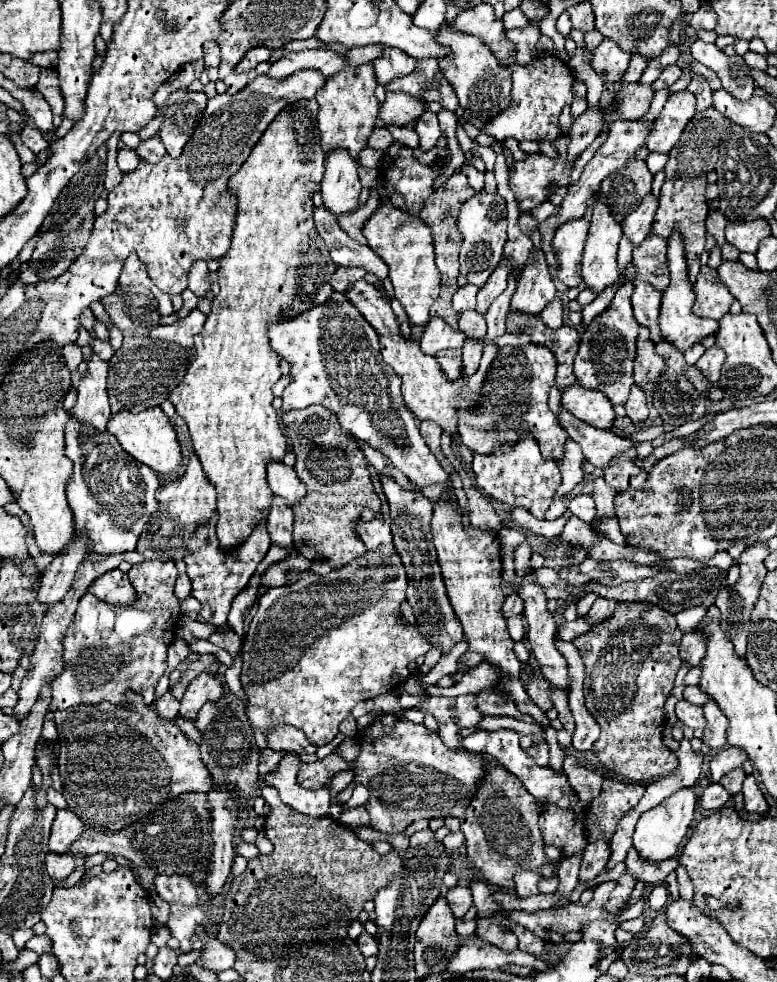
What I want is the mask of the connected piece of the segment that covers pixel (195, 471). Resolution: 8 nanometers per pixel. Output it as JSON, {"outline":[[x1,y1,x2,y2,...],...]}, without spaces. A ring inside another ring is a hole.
{"outline":[[190,448,190,460,186,472,180,478,162,484,156,490,156,500,158,500,158,510,156,514,152,514,148,526,144,526,144,534,140,534,136,550,144,554,148,560,170,558,170,556,172,560,182,560,186,544,192,532,196,530,198,520,208,520,216,508,216,490,208,482,200,466,200,460,196,458,196,452,192,448]]}

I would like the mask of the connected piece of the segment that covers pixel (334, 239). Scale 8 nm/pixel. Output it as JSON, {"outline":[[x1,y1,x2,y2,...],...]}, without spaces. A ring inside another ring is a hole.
{"outline":[[322,206,314,210,314,226,320,238,328,244,332,262,337,266,364,267,367,272,380,276,380,282,388,276,386,262,374,254,368,246,358,244,348,238,348,234,338,226,334,216]]}

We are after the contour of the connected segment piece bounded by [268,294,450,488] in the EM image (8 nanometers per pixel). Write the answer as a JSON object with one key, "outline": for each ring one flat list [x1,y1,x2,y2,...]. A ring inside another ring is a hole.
{"outline":[[336,294,336,298,330,298,328,302,324,302,324,306,314,306,298,316,292,316,292,318,280,316,278,322,268,326,268,340,272,350,292,366,290,370,292,382,282,392,282,400,284,400,282,410,296,410,312,404,322,404,324,408,332,410,332,414,336,414,340,426,346,432,354,434,354,438,370,444,372,448,388,456,390,462,410,478,410,482,418,486,444,484,450,488,448,474,444,472,440,462,434,458,426,442,422,440,414,414,408,410,408,406,404,406,404,400,400,394,400,376,392,370,392,366,388,366,380,358,376,330,372,330,372,326,364,322,356,306,352,306,342,294]]}

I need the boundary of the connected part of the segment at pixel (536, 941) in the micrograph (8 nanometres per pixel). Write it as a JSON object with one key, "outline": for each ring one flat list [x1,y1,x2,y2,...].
{"outline":[[516,924,516,926,512,928,512,932,516,934,516,938,518,938,518,948,520,948,522,952,528,952,528,954,538,956,538,954,544,950,544,940,538,938,536,934,532,934,530,930,526,930,526,928,522,928,522,926]]}

